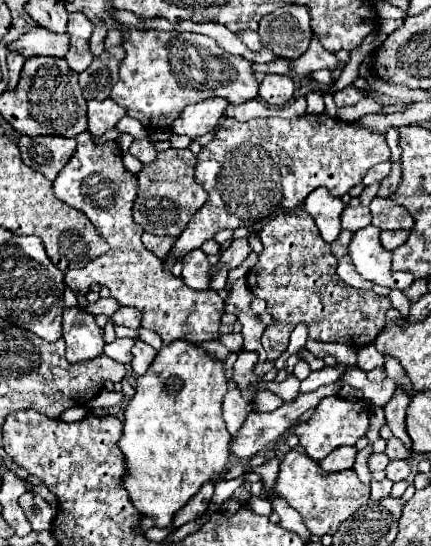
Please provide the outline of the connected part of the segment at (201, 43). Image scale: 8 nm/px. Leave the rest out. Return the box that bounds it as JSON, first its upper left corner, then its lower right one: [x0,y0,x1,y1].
[111,31,259,129]

